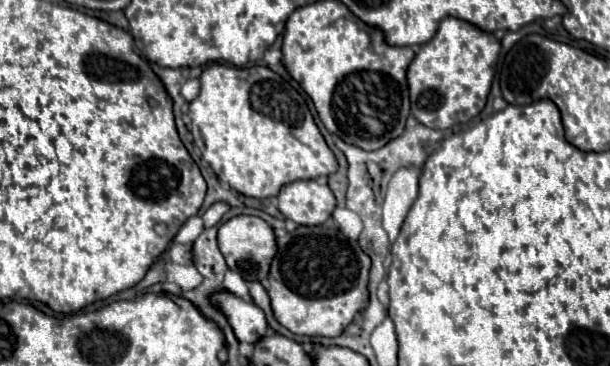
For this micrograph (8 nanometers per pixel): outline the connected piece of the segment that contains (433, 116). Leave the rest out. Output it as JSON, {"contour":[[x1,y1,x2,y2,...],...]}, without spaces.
{"contour":[[445,17,435,37,419,47,407,69,411,115,433,129,449,129,471,121,485,107,499,49,495,35,479,31,467,21]]}

